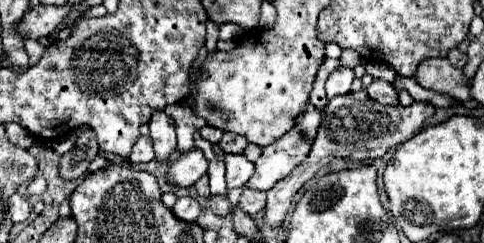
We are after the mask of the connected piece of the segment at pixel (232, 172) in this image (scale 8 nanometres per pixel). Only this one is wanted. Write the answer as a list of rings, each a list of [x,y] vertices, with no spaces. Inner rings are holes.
[[[225,155],[227,163],[227,187],[243,187],[249,177],[253,175],[253,163],[247,161],[243,155]]]

